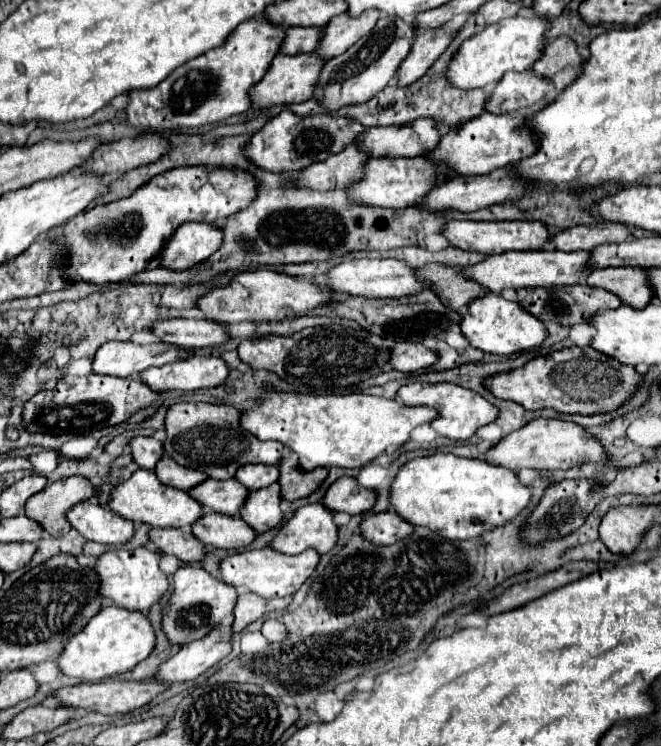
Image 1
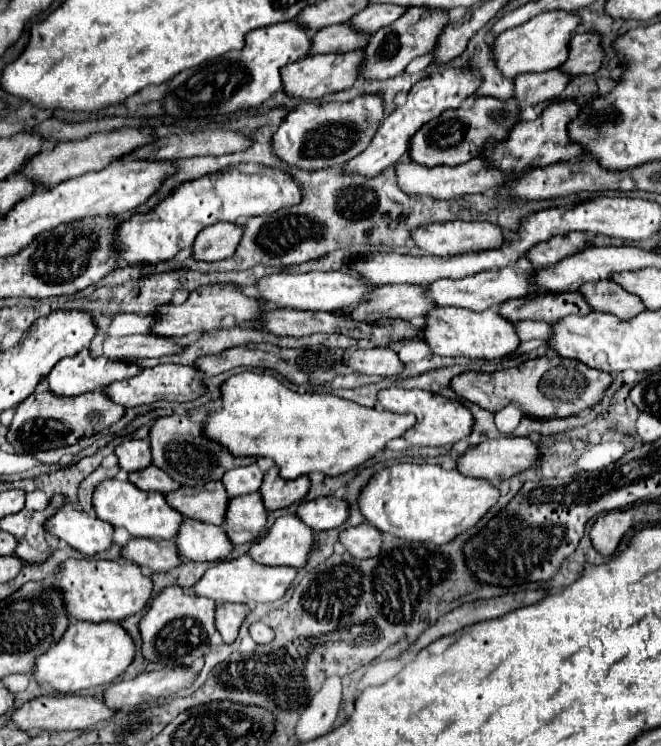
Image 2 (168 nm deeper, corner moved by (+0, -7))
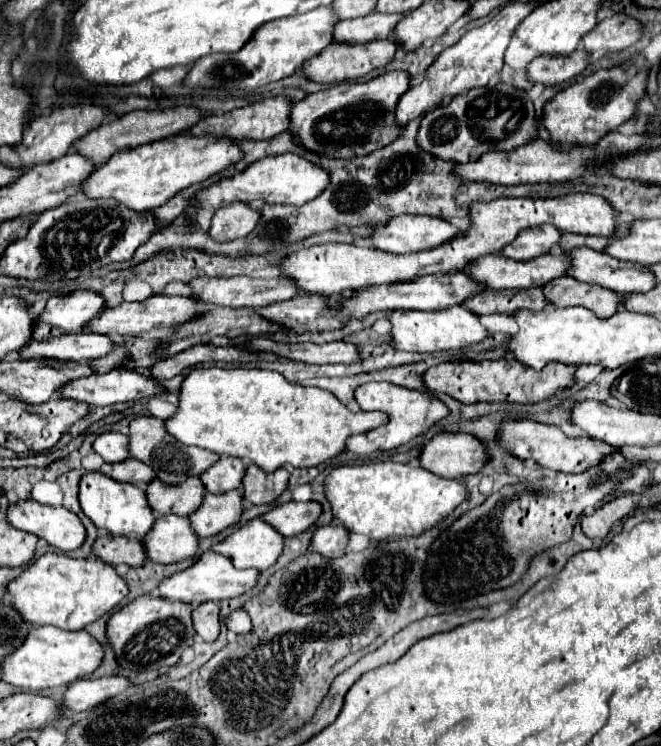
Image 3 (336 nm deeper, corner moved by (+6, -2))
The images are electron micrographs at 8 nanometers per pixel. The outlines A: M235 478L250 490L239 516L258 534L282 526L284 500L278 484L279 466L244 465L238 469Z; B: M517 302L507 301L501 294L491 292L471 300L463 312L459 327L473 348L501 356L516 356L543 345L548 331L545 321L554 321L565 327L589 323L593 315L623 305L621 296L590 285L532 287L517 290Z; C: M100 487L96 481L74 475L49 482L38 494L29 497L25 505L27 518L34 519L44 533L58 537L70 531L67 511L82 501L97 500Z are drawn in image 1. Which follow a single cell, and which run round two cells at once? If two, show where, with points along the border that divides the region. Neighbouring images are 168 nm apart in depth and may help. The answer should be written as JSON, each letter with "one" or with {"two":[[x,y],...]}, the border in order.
{"A":{"two":[[277,483],[274,482],[271,485],[250,491]]},"B":{"two":[[516,302],[530,312],[543,322]]},"C":"one"}

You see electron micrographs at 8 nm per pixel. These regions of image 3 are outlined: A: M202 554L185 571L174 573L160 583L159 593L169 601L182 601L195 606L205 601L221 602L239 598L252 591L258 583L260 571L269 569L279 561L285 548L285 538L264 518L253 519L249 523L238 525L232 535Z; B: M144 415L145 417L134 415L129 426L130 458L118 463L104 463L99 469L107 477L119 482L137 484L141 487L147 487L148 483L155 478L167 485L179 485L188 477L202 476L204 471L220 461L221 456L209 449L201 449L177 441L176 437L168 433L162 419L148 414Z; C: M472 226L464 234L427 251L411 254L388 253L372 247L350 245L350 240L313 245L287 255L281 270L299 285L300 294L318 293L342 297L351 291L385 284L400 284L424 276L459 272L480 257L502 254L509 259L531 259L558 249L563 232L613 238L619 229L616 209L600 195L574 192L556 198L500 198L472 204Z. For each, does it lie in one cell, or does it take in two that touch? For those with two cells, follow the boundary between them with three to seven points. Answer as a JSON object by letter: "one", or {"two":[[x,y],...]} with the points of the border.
{"A":{"two":[[211,550],[223,554],[237,568],[252,567],[259,571]]},"B":{"two":[[130,457],[147,464],[156,477]]},"C":{"two":[[563,231],[550,223],[524,229],[501,253]]}}

